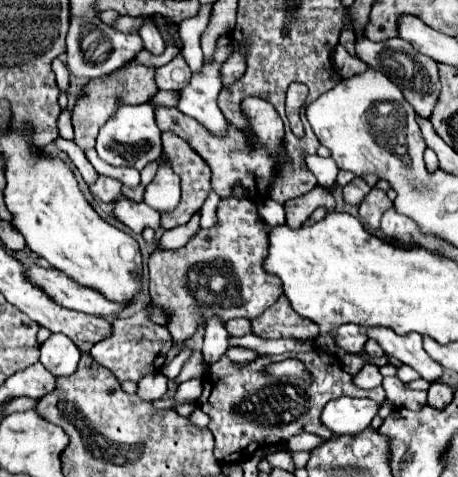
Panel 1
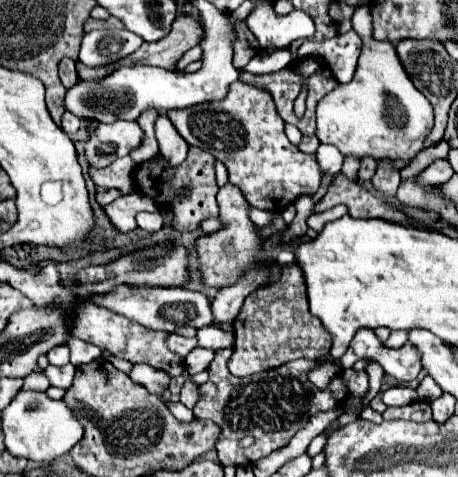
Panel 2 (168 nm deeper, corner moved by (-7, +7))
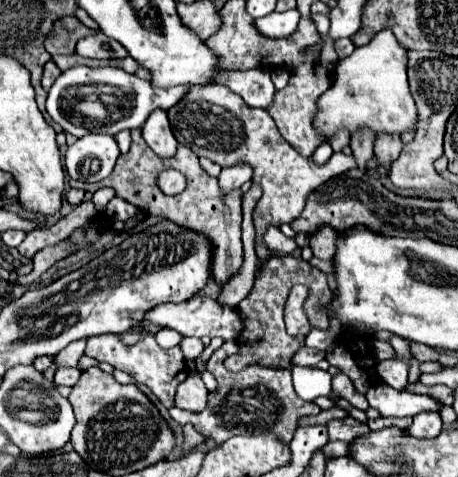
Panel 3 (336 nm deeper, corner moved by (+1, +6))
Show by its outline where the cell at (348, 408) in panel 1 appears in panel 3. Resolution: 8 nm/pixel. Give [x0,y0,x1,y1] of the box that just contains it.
[372,386,438,416]

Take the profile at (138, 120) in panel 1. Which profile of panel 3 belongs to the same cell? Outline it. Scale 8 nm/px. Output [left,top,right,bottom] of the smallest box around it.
[64,134,120,182]

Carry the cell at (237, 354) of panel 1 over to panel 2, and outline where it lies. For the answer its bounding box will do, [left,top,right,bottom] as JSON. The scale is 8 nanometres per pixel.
[228,263,332,377]

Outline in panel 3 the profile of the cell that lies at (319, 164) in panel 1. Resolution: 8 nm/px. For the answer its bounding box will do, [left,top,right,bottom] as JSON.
[214,70,276,110]

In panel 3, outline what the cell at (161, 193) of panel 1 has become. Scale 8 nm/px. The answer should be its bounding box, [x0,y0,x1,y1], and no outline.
[142,110,178,158]

